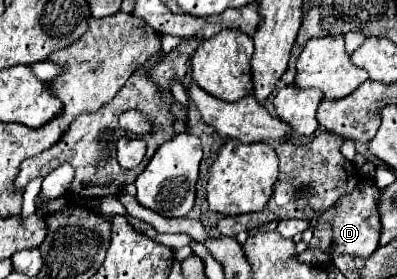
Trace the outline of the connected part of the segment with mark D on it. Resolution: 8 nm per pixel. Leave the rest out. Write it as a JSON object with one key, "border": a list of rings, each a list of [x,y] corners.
{"border":[[[358,175],[358,185],[352,193],[340,197],[340,203],[336,203],[332,209],[324,211],[324,215],[316,221],[316,231],[310,241],[310,247],[318,247],[330,257],[334,255],[360,255],[368,257],[376,251],[380,241],[380,189],[370,177]]]}

